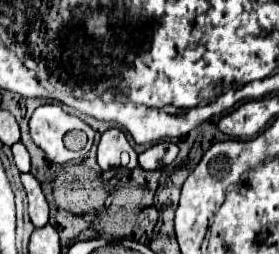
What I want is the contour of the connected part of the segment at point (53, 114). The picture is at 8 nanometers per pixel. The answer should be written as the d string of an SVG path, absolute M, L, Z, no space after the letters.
M44 104L36 108L30 118L30 136L34 144L46 152L48 160L56 164L66 164L70 160L82 158L90 150L94 140L94 130L86 122L82 122L78 116L64 112L58 104Z

